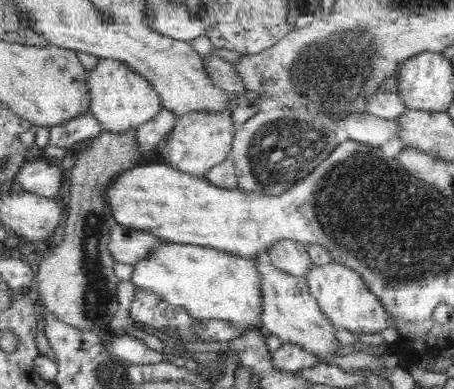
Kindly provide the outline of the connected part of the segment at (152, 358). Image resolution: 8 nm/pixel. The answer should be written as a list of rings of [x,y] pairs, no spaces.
[[[131,334],[113,336],[109,347],[112,353],[131,364],[152,365],[167,362],[181,368],[185,366],[186,362],[186,358],[181,355],[171,356],[165,350],[156,351],[149,348],[141,339],[131,336]]]

